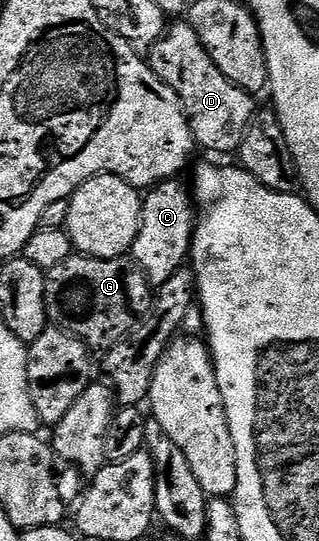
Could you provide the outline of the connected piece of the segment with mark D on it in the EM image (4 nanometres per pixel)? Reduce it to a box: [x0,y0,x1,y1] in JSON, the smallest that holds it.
[149,20,256,155]

